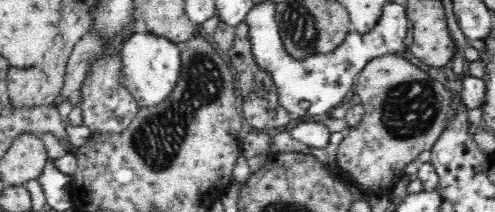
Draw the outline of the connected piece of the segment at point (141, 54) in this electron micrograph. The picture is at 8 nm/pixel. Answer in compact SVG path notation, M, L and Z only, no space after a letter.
M133 32L120 44L116 80L141 107L159 105L175 87L179 77L180 53L177 46L166 37L147 32Z

